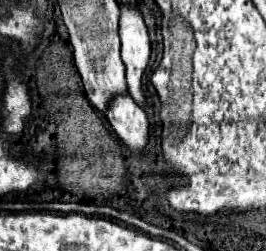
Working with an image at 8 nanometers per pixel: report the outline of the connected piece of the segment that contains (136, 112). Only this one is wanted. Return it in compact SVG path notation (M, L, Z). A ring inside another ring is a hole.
M116 94L106 106L106 118L116 136L138 154L148 142L148 118L128 94Z

